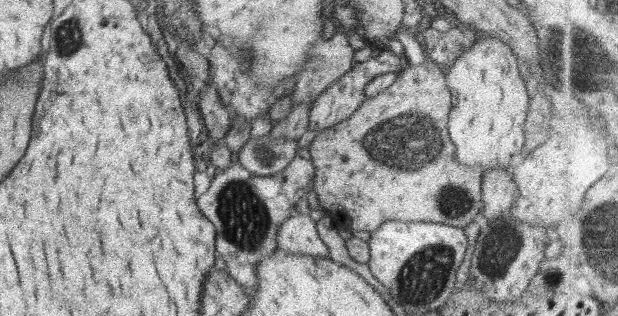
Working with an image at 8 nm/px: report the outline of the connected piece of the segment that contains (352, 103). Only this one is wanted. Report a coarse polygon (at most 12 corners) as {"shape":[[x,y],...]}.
{"shape":[[390,49],[353,64],[309,111],[308,129],[348,119],[365,101],[365,87],[399,71]]}

